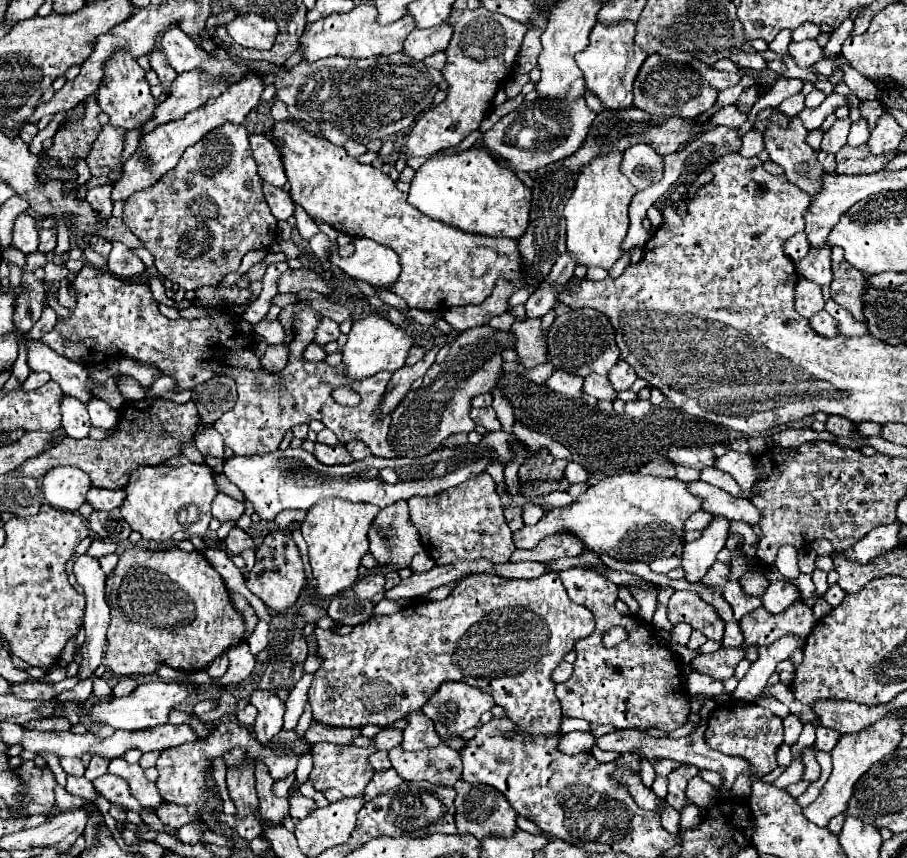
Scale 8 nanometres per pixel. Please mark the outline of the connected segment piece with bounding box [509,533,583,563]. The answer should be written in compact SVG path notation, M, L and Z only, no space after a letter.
M557 533L545 537L535 549L515 549L509 561L555 561L561 557L575 557L583 551L583 543L571 533Z

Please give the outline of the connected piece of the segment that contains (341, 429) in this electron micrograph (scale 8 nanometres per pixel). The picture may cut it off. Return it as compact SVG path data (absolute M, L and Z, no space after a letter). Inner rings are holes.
M303 309L295 319L297 335L291 341L291 355L289 363L279 373L267 373L267 371L247 371L239 367L229 367L225 375L233 377L237 383L237 405L229 413L221 415L221 421L215 423L215 429L223 435L225 445L231 447L237 455L265 455L271 451L277 451L281 439L285 433L299 425L309 423L311 419L319 419L327 429L331 429L341 443L347 443L351 439L361 439L369 445L373 455L377 457L395 457L395 453L389 449L387 443L387 429L389 429L389 415L385 419L375 419L375 411L379 409L381 397L385 393L387 381L391 379L391 373L377 373L363 381L353 381L345 377L343 367L329 367L325 363L309 363L303 359L303 351L307 347L307 341L313 341L315 329L319 323L319 317L313 309ZM337 387L351 387L359 393L361 403L357 407L339 405L331 391Z

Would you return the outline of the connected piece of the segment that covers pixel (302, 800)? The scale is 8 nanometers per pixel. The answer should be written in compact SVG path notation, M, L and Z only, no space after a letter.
M303 795L293 797L289 803L291 803L289 815L291 815L293 819L305 819L305 815L309 815L311 811L317 809L315 801L313 801L313 799L307 799L307 797L303 797Z

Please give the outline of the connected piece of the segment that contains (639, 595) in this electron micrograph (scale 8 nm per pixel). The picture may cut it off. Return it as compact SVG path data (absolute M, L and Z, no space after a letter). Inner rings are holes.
M629 587L633 597L637 599L639 603L639 617L645 621L645 623L651 623L653 619L653 613L655 613L655 601L657 601L657 591L639 591L635 587Z

